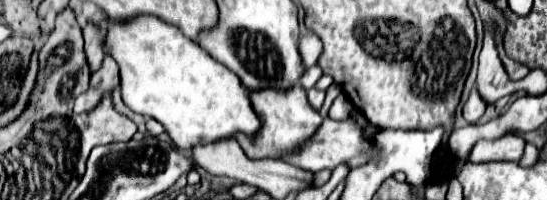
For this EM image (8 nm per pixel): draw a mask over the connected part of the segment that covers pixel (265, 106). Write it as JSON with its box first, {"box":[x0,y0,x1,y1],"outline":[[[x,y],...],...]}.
{"box":[237,85,323,149],"outline":[[[293,85],[287,91],[277,91],[277,89],[249,91],[249,99],[253,111],[263,123],[255,135],[243,135],[243,133],[237,135],[237,141],[241,143],[243,149],[295,149],[301,143],[305,143],[323,121],[321,115],[309,105],[307,93],[301,85]]]}

